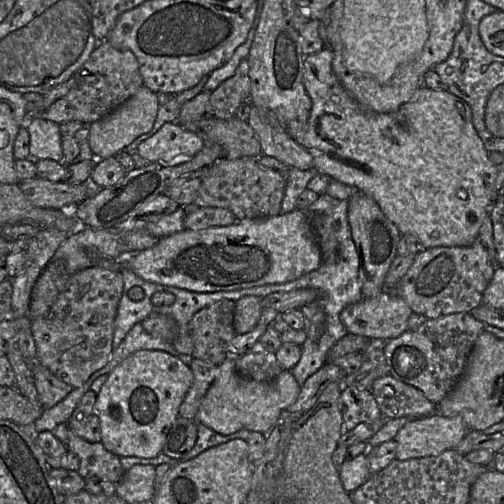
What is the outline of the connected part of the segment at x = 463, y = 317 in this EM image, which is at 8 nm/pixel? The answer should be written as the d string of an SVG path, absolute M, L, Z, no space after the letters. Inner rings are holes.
M470 312L453 313L427 319L416 330L407 330L384 343L384 353L390 375L420 390L434 404L438 404L462 376L467 359L485 323Z

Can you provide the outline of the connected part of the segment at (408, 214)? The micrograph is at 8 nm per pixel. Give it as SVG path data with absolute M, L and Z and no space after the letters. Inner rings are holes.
M330 47L305 56L303 70L303 84L312 101L312 108L306 122L291 121L285 131L299 145L309 150L313 155L313 168L317 173L330 176L332 179L344 184L355 186L359 191L373 198L381 208L385 216L395 224L400 233L414 235L422 249L434 247L469 246L478 239L479 230L483 220L490 214L494 202L494 185L498 174L497 167L490 161L489 152L483 141L477 134L472 122L472 110L461 98L451 94L447 90L433 90L425 85L421 86L412 96L409 102L402 104L396 114L374 113L361 108L351 95L346 91L332 69L335 52Z

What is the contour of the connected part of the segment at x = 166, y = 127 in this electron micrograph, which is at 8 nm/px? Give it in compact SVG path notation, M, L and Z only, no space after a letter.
M167 122L136 148L151 163L189 160L205 146L205 141L178 122Z

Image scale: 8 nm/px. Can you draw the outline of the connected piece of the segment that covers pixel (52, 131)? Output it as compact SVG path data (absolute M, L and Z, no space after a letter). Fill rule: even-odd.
M41 115L28 119L29 152L33 160L51 159L62 162L62 136L58 123L45 120Z

